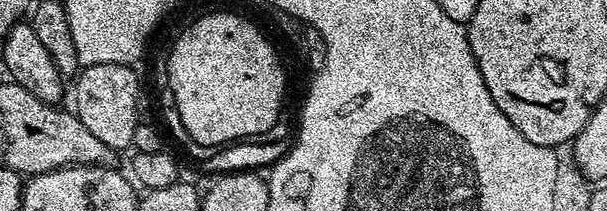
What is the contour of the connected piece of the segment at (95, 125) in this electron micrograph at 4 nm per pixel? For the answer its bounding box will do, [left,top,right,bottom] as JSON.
[73,64,141,152]

